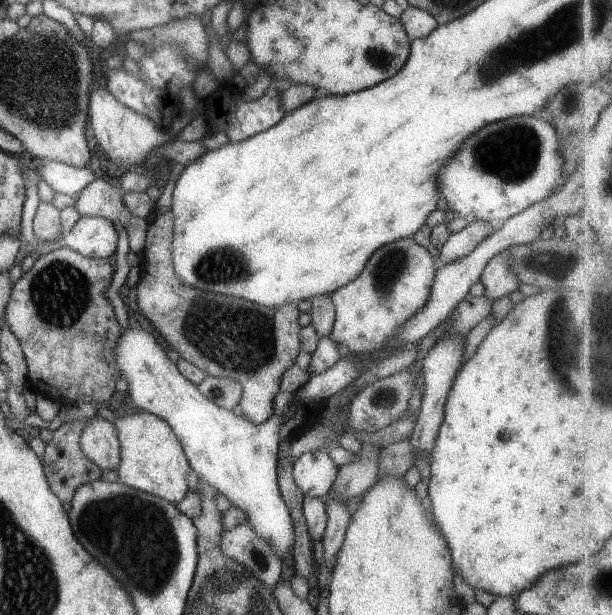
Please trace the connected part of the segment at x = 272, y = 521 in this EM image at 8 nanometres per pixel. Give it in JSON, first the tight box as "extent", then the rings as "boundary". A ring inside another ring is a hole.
{"extent":[115,320,296,565],"boundary":[[[135,320],[128,322],[128,326],[122,330],[123,334],[117,340],[115,347],[115,359],[119,364],[122,378],[125,378],[130,384],[127,392],[133,403],[140,411],[155,414],[170,425],[189,460],[192,475],[195,475],[195,478],[203,483],[209,484],[210,487],[216,488],[217,492],[226,496],[234,507],[244,511],[246,523],[269,544],[276,556],[279,556],[283,564],[286,565],[293,558],[296,534],[290,511],[288,511],[278,487],[276,467],[278,447],[281,442],[280,429],[289,416],[273,412],[260,424],[254,424],[244,415],[237,416],[234,411],[217,405],[209,396],[202,394],[198,385],[184,378],[178,370],[177,364],[168,358],[154,337],[148,331],[143,331]]]}

